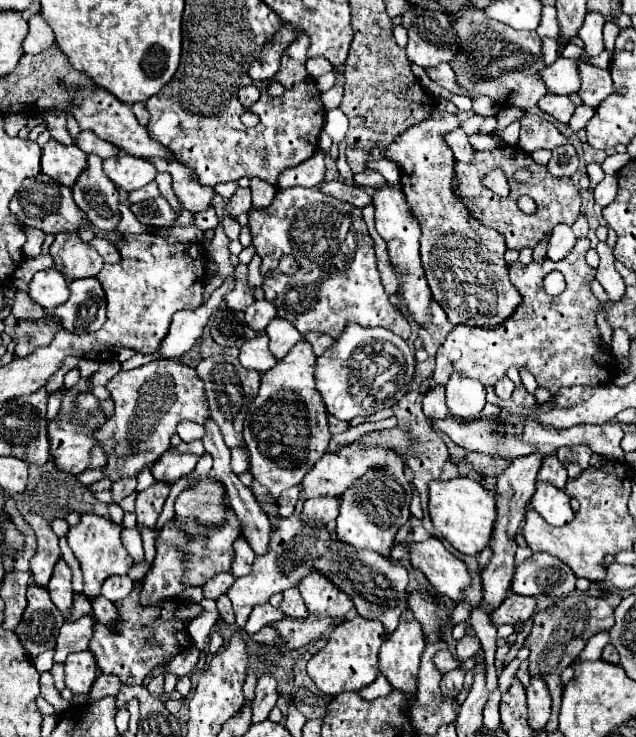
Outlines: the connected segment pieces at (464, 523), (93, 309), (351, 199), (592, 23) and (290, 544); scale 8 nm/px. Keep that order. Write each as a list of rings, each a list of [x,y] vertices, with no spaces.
[[[452,478],[452,480],[432,480],[428,484],[428,514],[434,528],[462,554],[482,552],[490,538],[496,518],[494,496],[472,478]]]
[[[96,278],[70,282],[70,298],[52,310],[54,320],[72,334],[96,332],[106,322],[104,290]]]
[[[332,180],[332,182],[326,182],[322,188],[320,188],[324,194],[328,196],[334,196],[338,200],[344,200],[352,206],[358,206],[358,208],[364,208],[366,204],[370,204],[372,196],[366,194],[360,186],[356,184],[350,184],[350,182],[340,182],[340,180]]]
[[[586,12],[584,26],[580,28],[580,38],[586,42],[586,52],[590,56],[598,56],[604,50],[602,26],[604,26],[604,18],[600,12]]]
[[[292,514],[290,518],[278,518],[278,524],[280,528],[270,536],[268,554],[256,558],[252,574],[236,578],[228,590],[228,598],[234,606],[235,623],[240,630],[244,628],[248,614],[252,612],[252,606],[266,604],[272,594],[298,586],[298,582],[312,572],[312,566],[308,566],[308,562],[316,554],[324,554],[324,550],[328,550],[328,538],[332,536],[326,530],[326,526],[304,526],[296,514]]]

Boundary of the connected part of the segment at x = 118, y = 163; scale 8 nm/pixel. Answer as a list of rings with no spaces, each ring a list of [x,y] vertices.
[[[118,154],[116,158],[104,160],[106,176],[116,184],[116,188],[132,192],[140,190],[148,182],[154,180],[156,168],[142,158],[132,158],[130,154]]]

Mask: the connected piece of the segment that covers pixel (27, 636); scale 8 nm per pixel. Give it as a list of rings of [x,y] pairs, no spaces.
[[[30,584],[28,586],[28,606],[22,614],[18,628],[14,630],[26,654],[34,658],[40,652],[52,650],[56,646],[56,638],[58,638],[62,624],[64,624],[62,612],[56,610],[52,600],[48,598],[46,588],[38,588]]]

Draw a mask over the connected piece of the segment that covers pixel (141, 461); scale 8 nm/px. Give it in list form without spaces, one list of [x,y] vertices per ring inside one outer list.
[[[156,360],[128,372],[118,372],[106,384],[106,390],[114,400],[114,414],[92,436],[108,456],[108,464],[102,470],[112,482],[136,478],[146,466],[152,466],[170,448],[170,438],[182,420],[204,424],[208,416],[204,382],[196,378],[194,368],[176,360]]]

